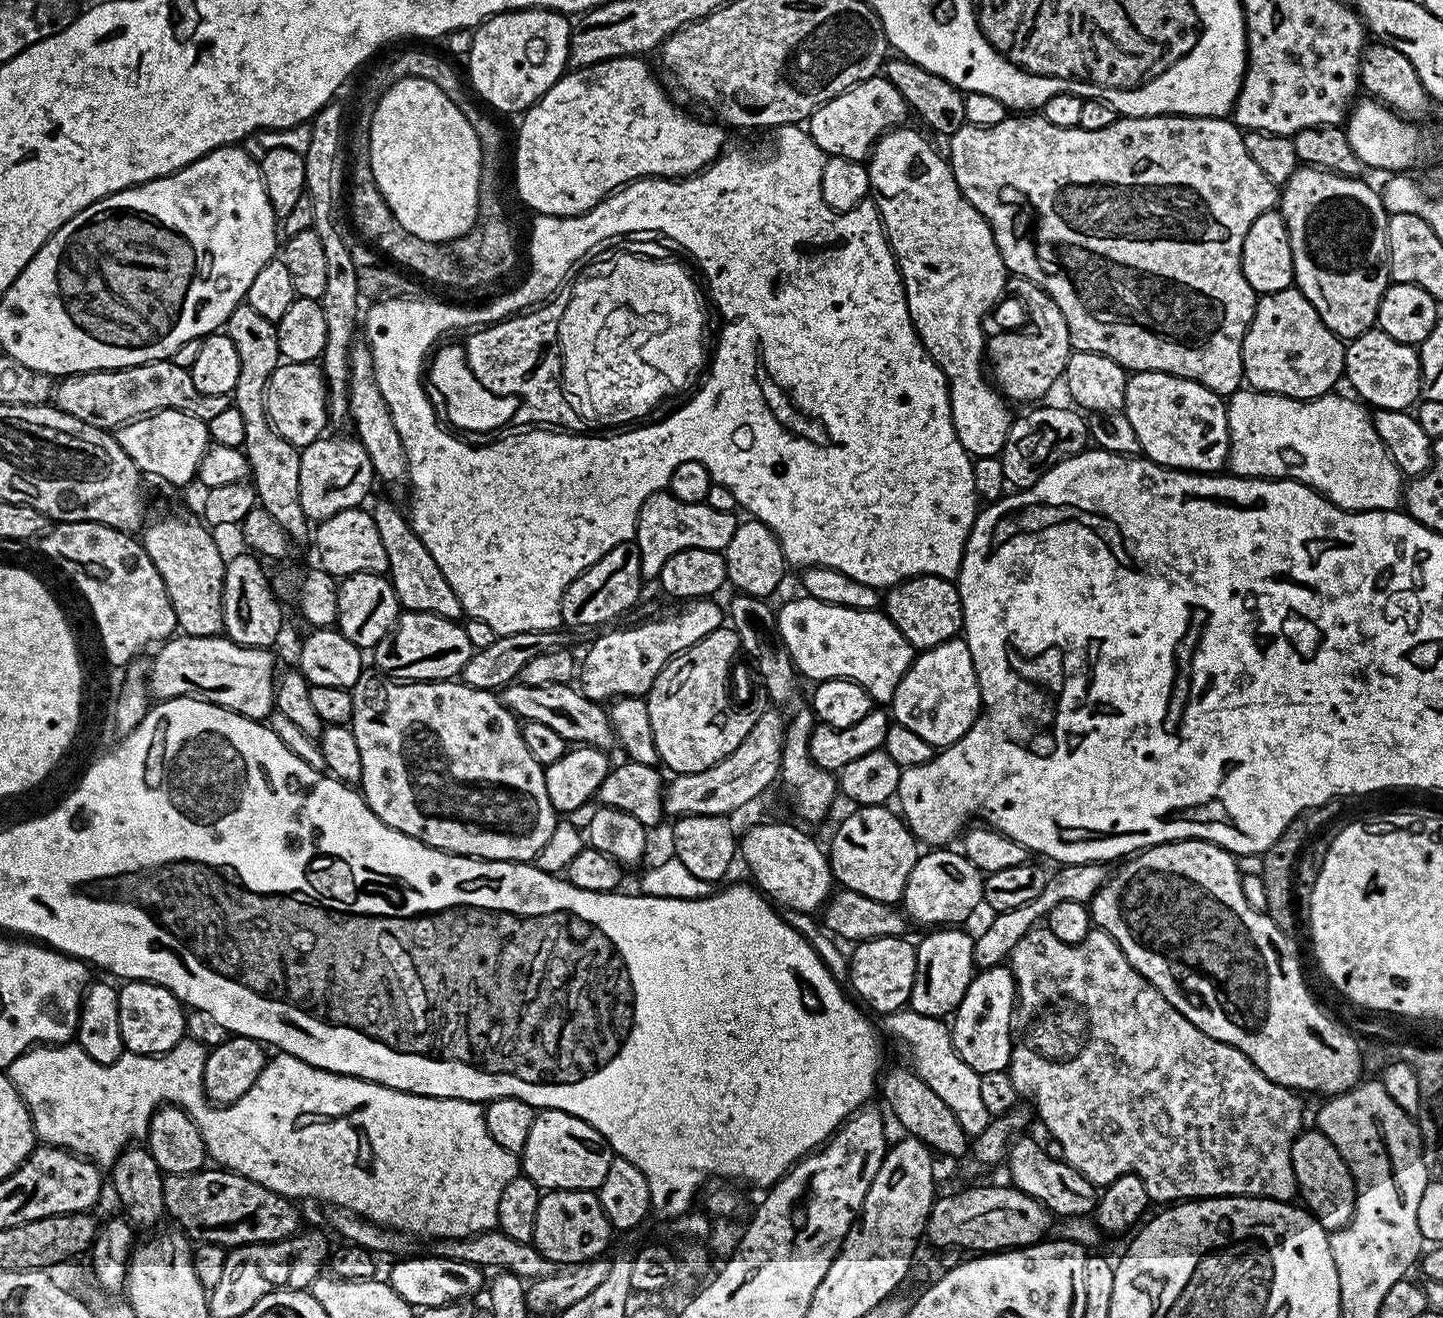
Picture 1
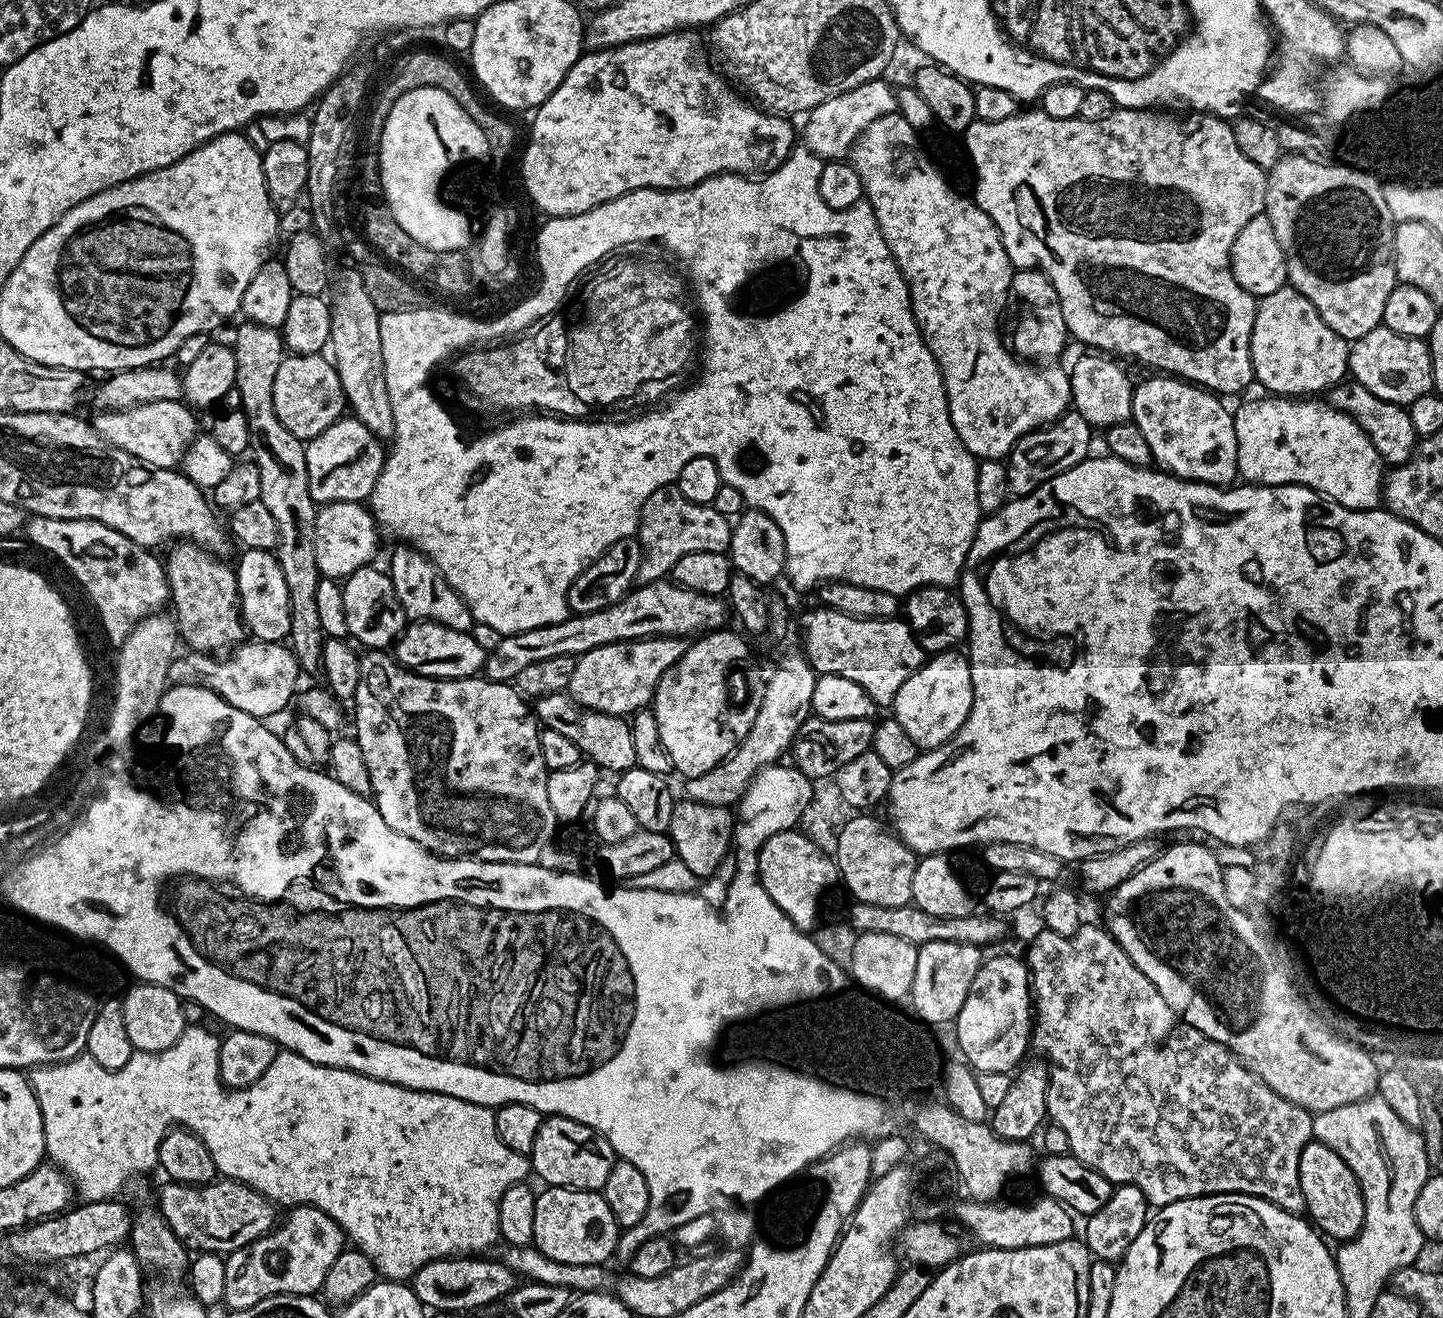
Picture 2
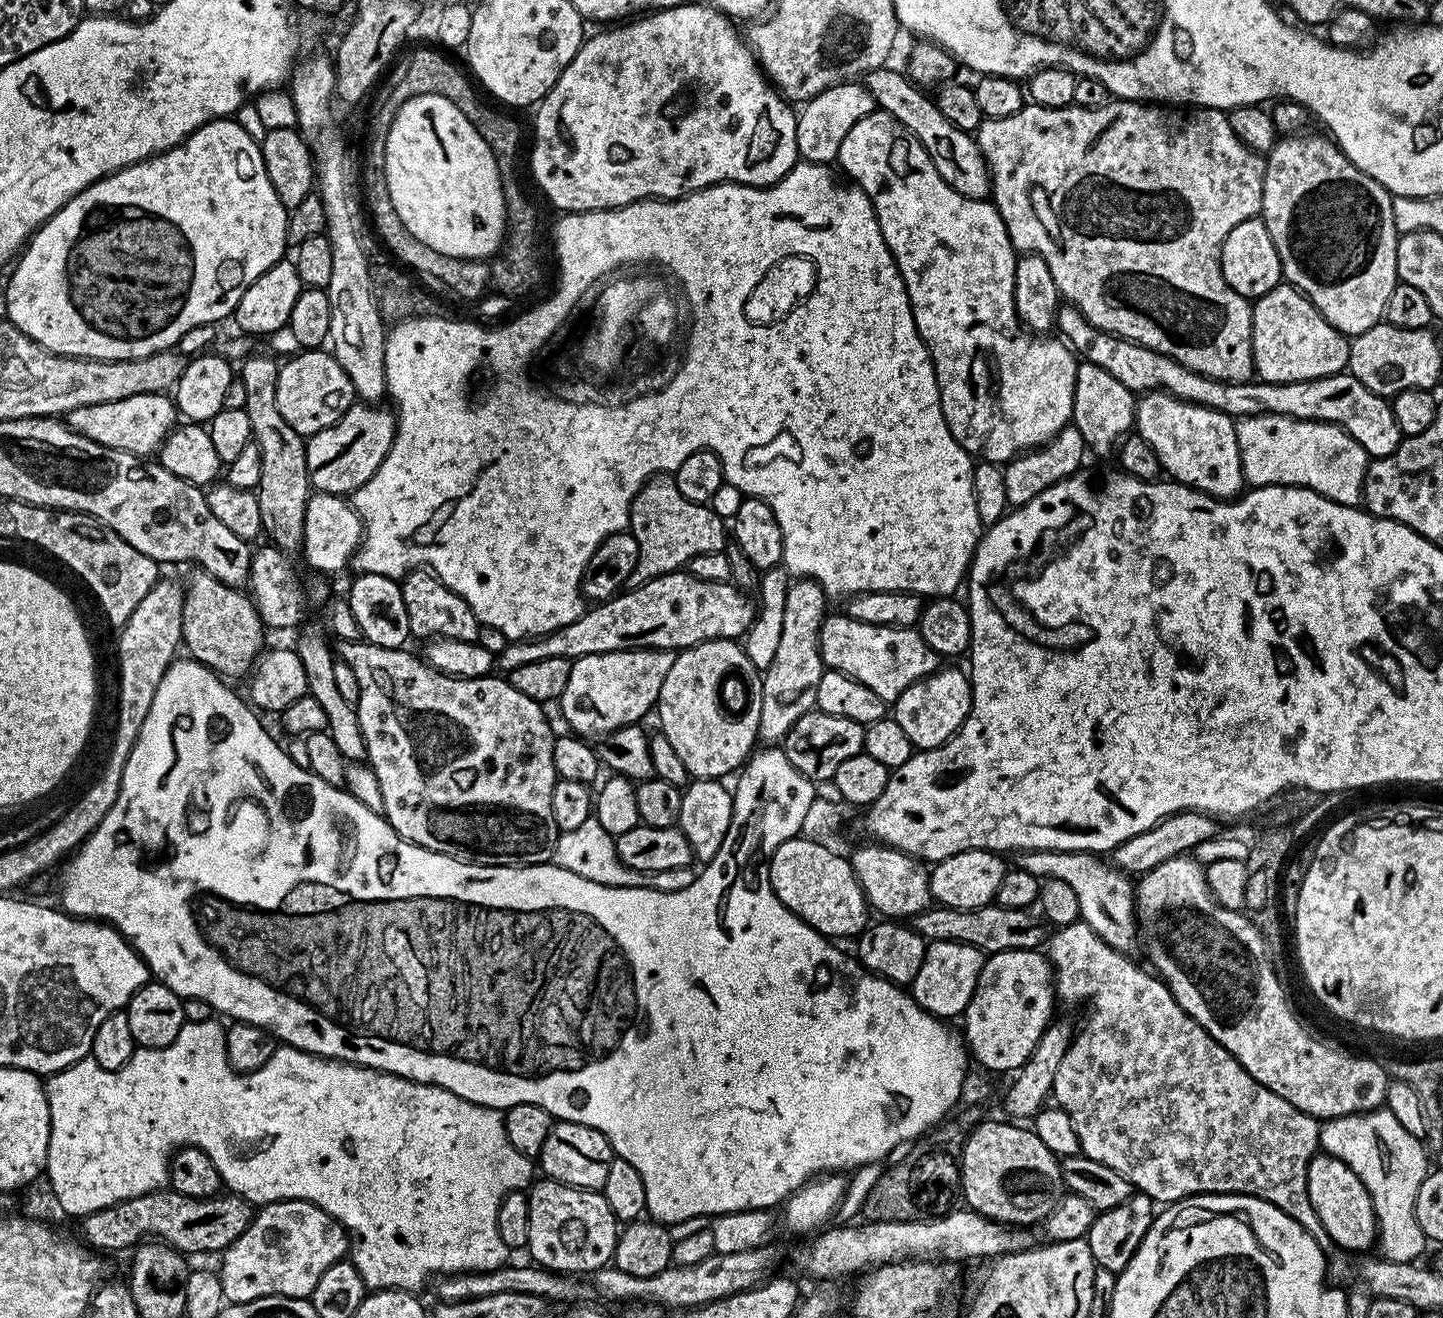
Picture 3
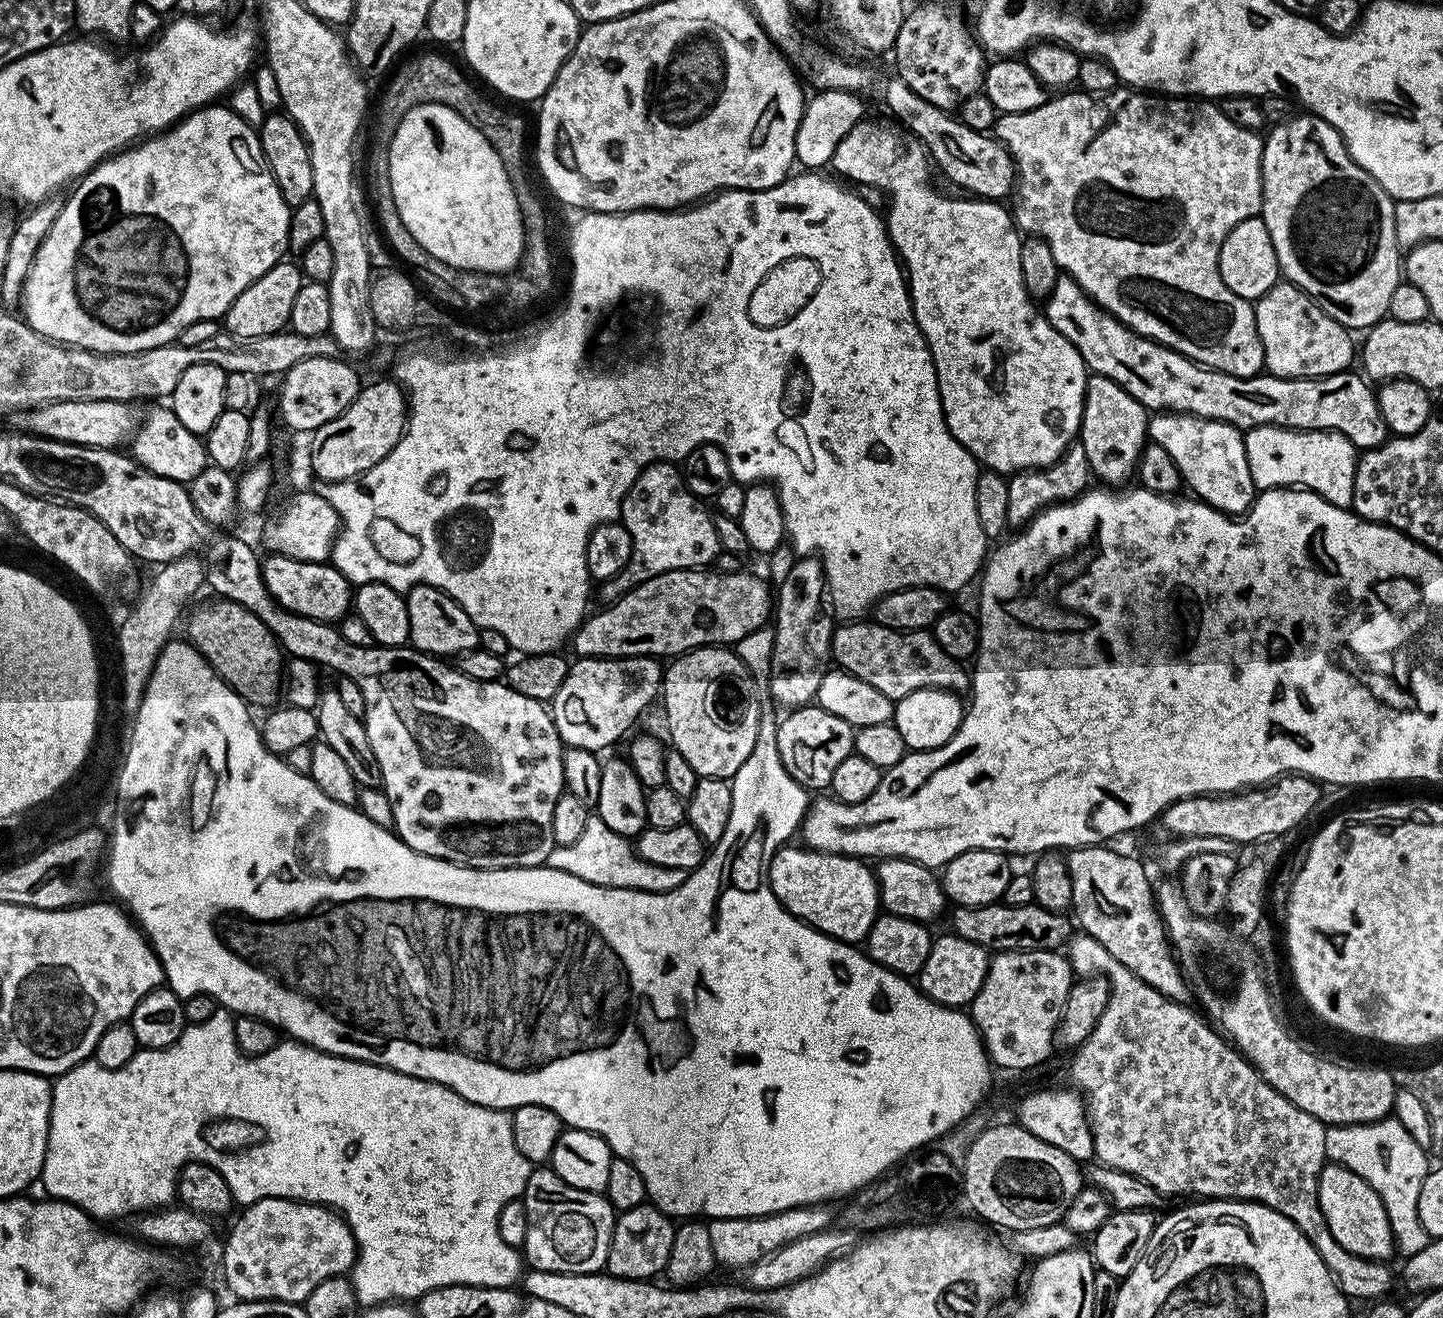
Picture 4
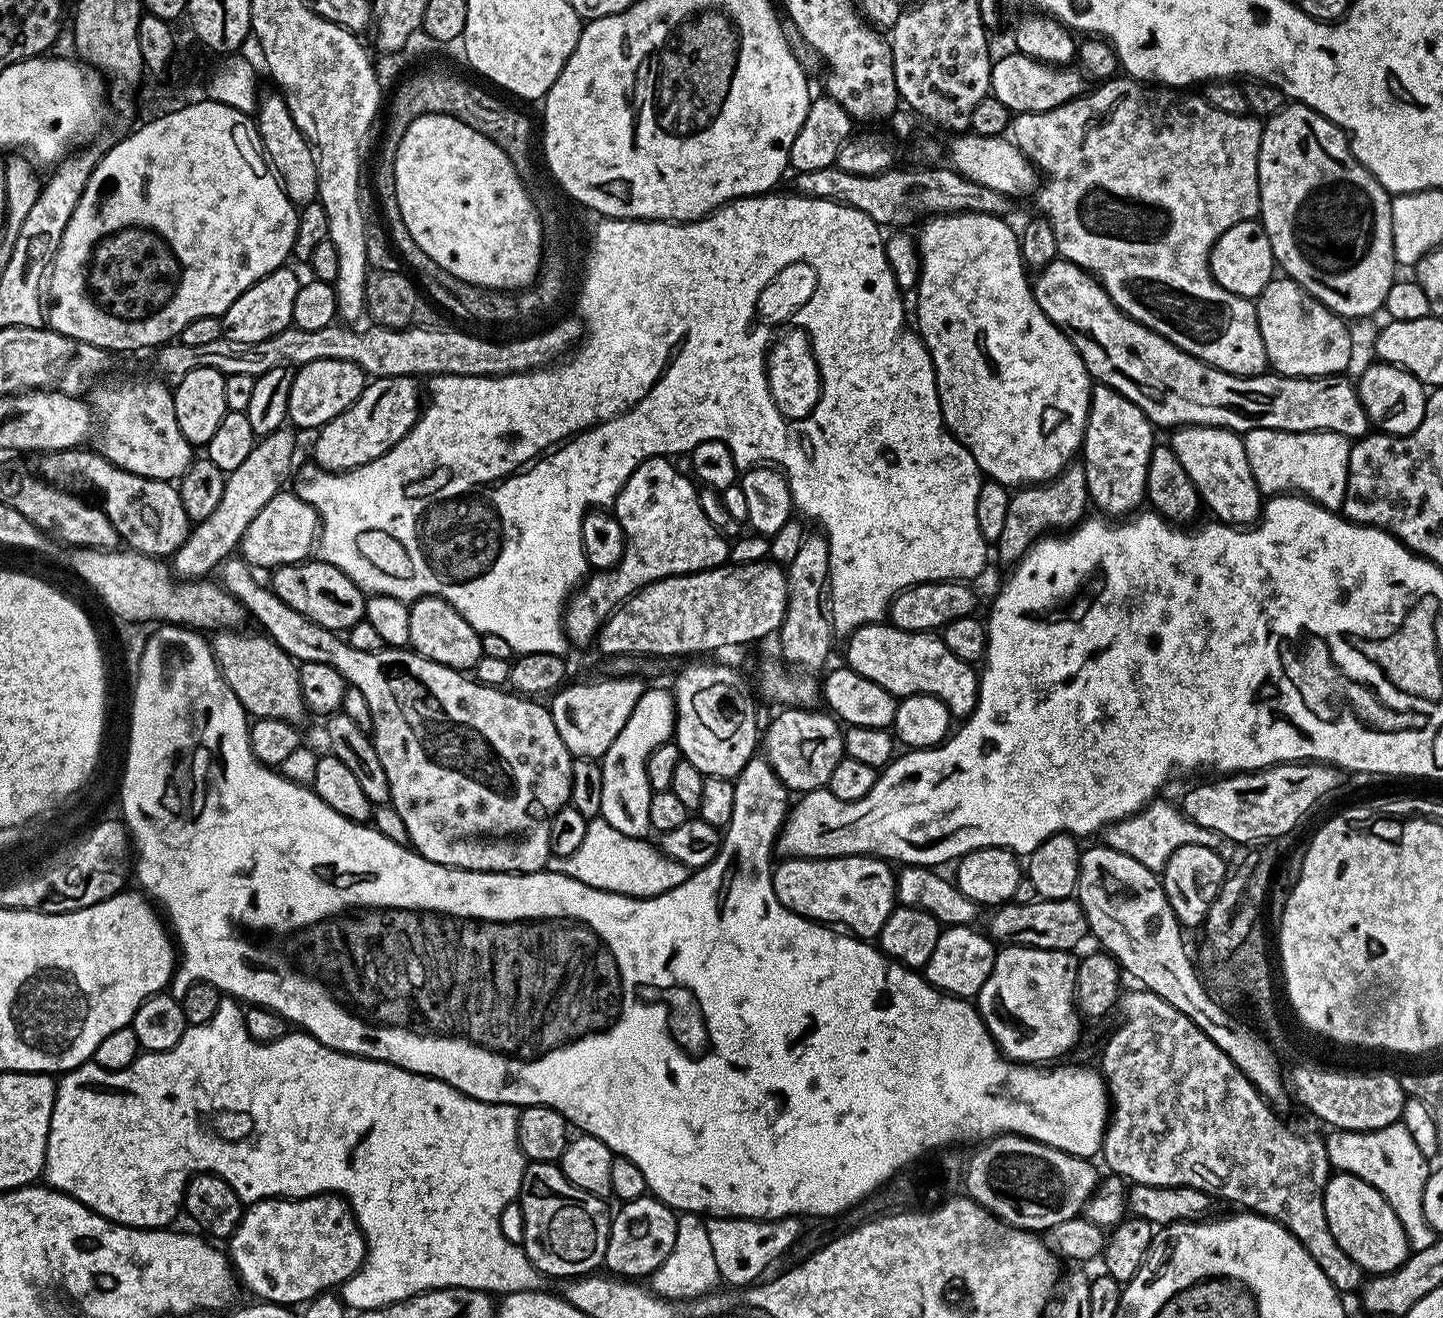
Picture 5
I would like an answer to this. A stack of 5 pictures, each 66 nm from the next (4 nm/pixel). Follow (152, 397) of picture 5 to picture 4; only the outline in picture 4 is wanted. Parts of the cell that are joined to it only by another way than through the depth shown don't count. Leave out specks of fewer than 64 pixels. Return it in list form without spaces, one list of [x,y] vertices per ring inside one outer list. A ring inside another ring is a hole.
[[[152,406],[149,408],[152,409],[149,410],[148,417],[145,420],[143,417],[131,441],[130,455],[133,460],[137,460],[142,467],[148,468],[154,474],[187,485],[194,478],[198,478],[198,474],[202,474],[204,468],[209,467],[210,461],[205,441],[197,433],[186,430],[186,426],[178,422],[171,407]]]

